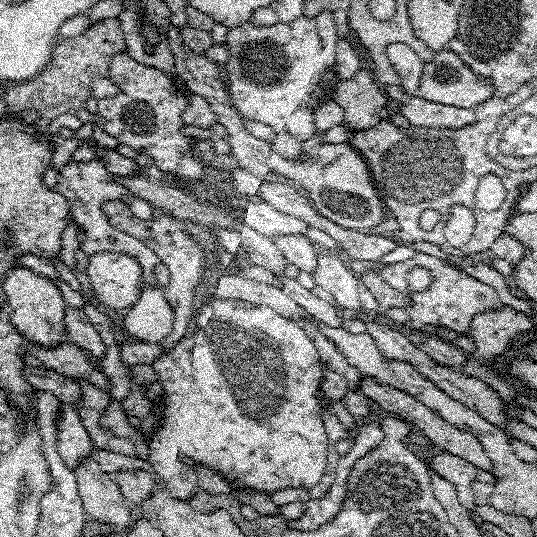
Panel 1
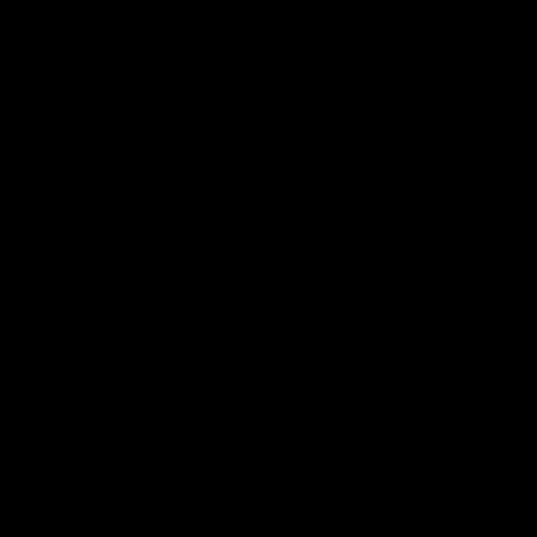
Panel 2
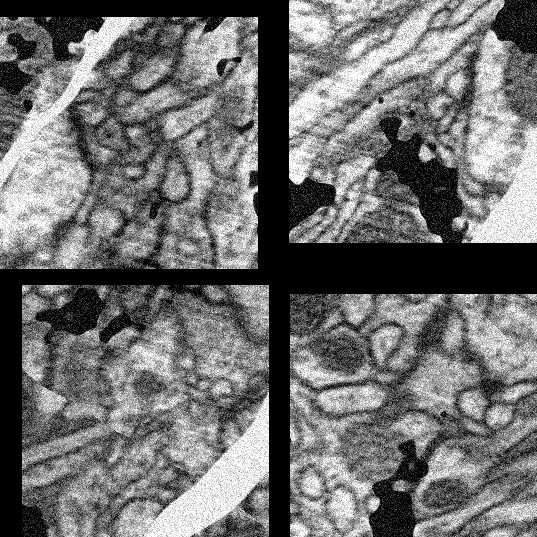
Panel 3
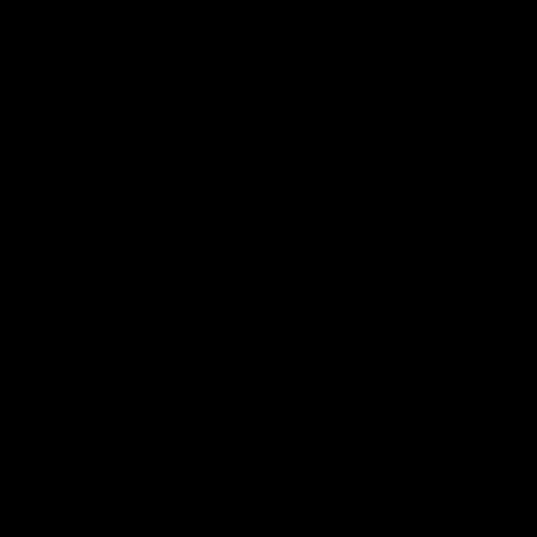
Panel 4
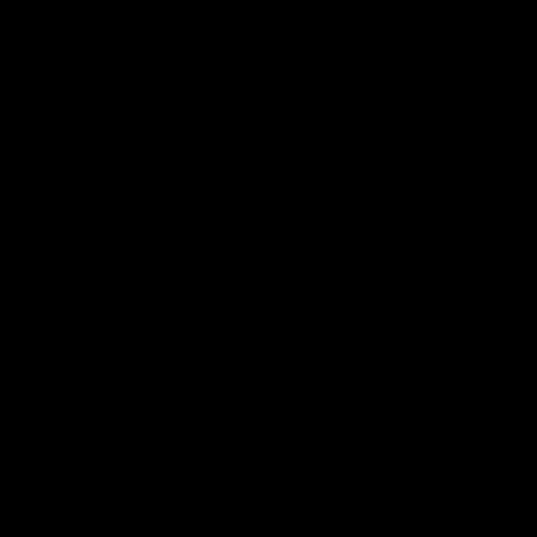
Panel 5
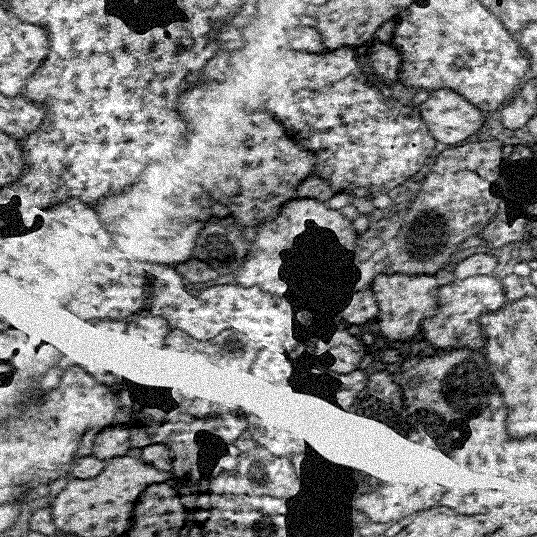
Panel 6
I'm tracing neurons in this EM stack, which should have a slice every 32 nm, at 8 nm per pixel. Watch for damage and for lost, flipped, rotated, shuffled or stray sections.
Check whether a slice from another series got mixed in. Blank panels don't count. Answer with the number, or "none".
6

